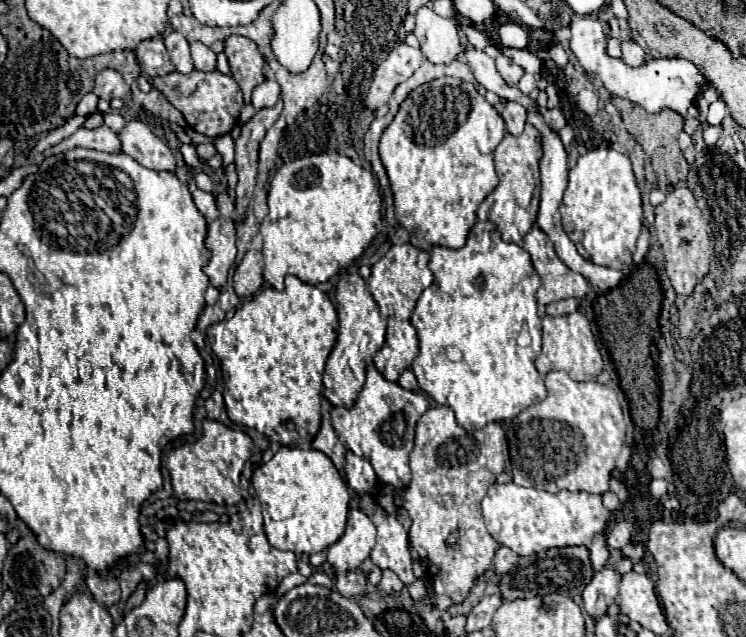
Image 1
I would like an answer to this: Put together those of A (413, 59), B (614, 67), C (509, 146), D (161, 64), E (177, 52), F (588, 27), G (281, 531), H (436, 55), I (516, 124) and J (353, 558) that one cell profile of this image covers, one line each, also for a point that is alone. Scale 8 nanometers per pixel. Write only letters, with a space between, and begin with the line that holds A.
A
B F
C
D
E
G
H
I
J

